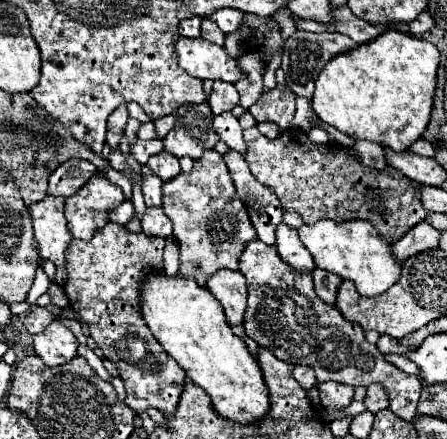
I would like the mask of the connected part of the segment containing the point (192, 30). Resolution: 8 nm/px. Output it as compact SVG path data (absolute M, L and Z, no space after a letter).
M189 17L179 23L179 33L185 37L199 37L201 31L201 19L199 17Z

